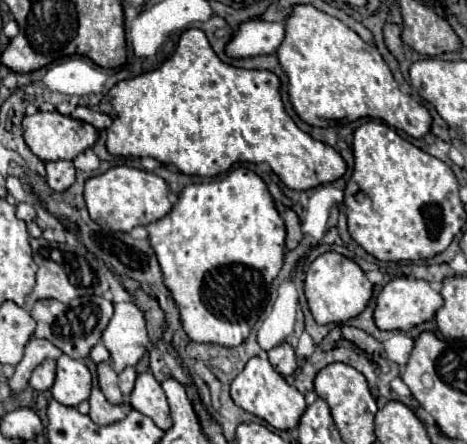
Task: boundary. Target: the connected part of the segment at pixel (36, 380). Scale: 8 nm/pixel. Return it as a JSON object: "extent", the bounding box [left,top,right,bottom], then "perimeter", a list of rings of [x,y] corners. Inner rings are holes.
{"extent":[29,359,55,391],"perimeter":[[[47,359],[39,367],[35,367],[35,371],[29,379],[29,385],[35,391],[47,391],[51,387],[51,383],[55,383],[55,361]]]}

